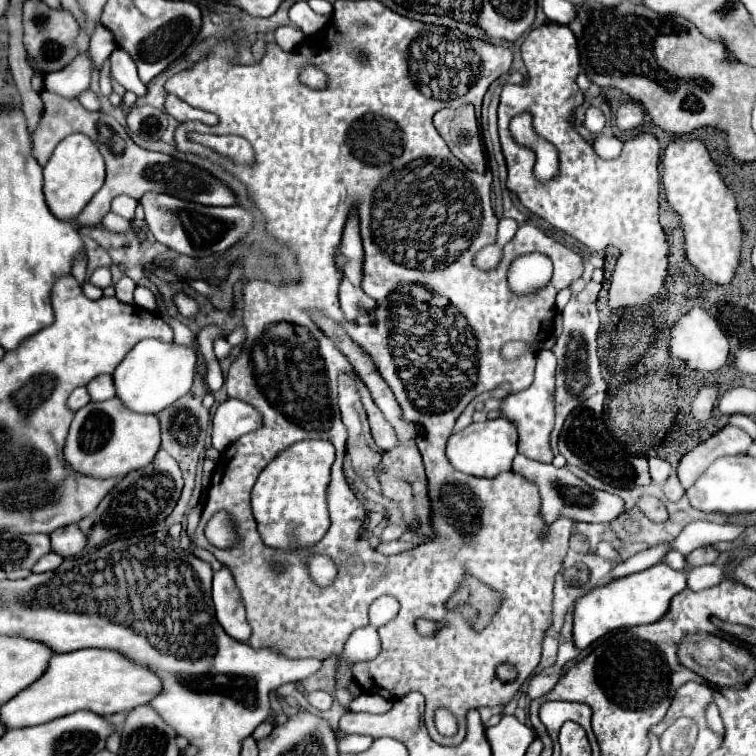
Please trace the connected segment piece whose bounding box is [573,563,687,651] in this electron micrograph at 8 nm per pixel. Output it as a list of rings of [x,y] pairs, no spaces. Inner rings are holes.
[[[657,563],[645,571],[613,579],[597,585],[575,601],[573,611],[573,643],[579,651],[587,649],[595,639],[621,627],[655,623],[669,609],[673,595],[687,587],[687,571],[675,571],[667,563]]]

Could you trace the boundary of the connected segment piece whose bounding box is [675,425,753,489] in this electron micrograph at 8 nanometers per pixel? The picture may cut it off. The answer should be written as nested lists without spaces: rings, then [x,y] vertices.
[[[725,425],[719,433],[709,437],[707,441],[695,445],[689,453],[683,455],[679,467],[677,467],[677,477],[681,485],[687,489],[695,483],[695,479],[719,457],[725,455],[739,455],[745,453],[747,447],[753,443],[753,439],[739,427]]]

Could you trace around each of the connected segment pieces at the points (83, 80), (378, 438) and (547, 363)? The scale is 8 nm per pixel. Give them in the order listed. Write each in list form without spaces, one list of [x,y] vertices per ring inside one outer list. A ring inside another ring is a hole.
[[[79,53],[77,59],[73,59],[69,63],[69,67],[63,67],[59,71],[45,75],[45,79],[43,79],[45,89],[57,91],[65,97],[77,97],[81,91],[85,91],[89,87],[91,69],[93,69],[91,55]]]
[[[367,409],[367,417],[375,445],[381,447],[383,451],[393,449],[397,445],[397,433],[395,429],[391,429],[391,423],[385,419],[385,415],[379,409]]]
[[[540,350],[537,353],[535,381],[527,389],[507,395],[501,401],[501,407],[499,407],[501,417],[509,419],[517,427],[517,433],[519,433],[519,453],[525,455],[527,459],[541,461],[541,463],[551,463],[551,459],[553,459],[553,453],[551,453],[551,447],[549,447],[549,433],[553,429],[553,415],[555,415],[555,411],[553,411],[553,407],[555,407],[553,393],[555,393],[556,367],[557,359],[553,355],[553,351]]]

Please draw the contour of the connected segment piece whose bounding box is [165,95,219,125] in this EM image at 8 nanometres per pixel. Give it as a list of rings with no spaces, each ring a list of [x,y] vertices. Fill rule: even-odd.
[[[169,95],[167,101],[165,101],[165,111],[175,117],[177,121],[201,121],[201,123],[207,123],[207,125],[217,125],[219,123],[219,117],[213,115],[213,113],[207,113],[203,109],[195,109],[191,105],[187,105],[185,101],[181,101],[179,97],[175,95]]]

